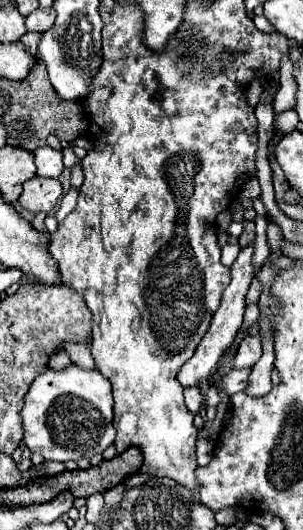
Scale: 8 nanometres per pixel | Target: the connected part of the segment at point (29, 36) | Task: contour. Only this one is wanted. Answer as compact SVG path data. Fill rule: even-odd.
M25 33L21 37L21 43L25 45L25 51L33 57L37 57L37 45L39 45L39 39L41 39L41 33Z

